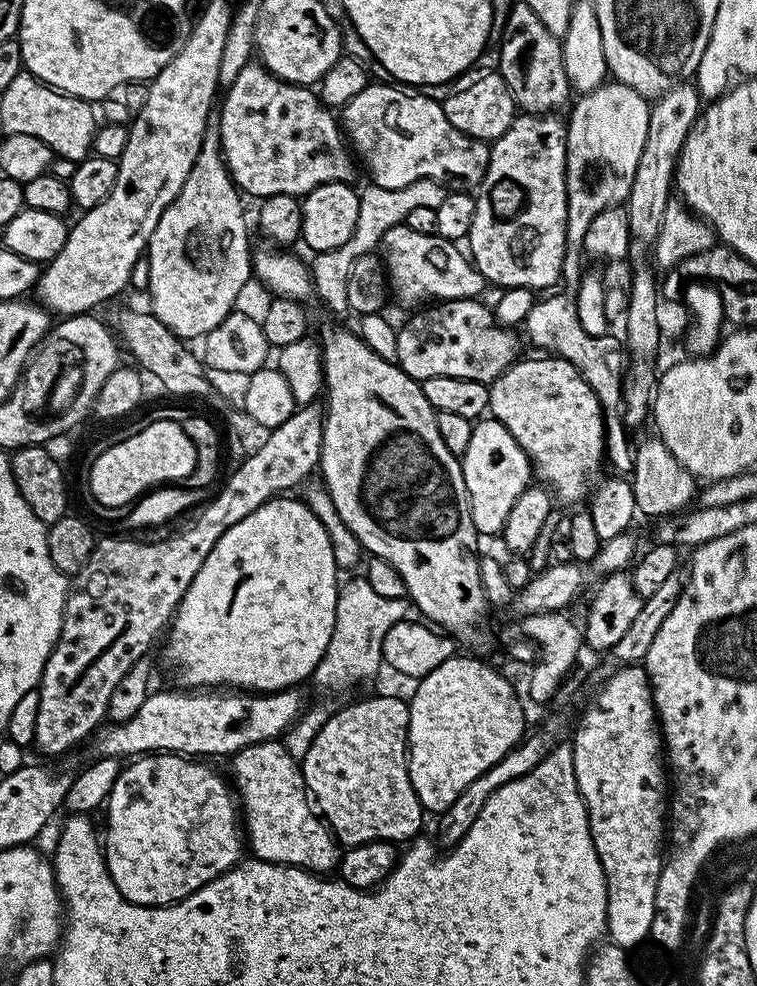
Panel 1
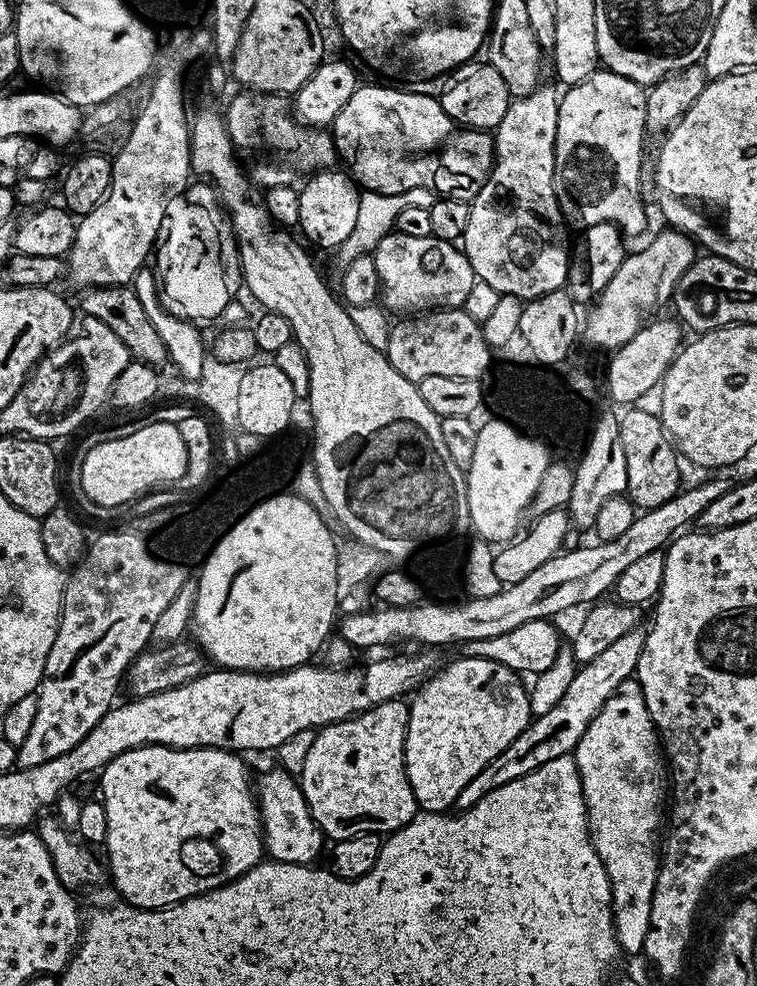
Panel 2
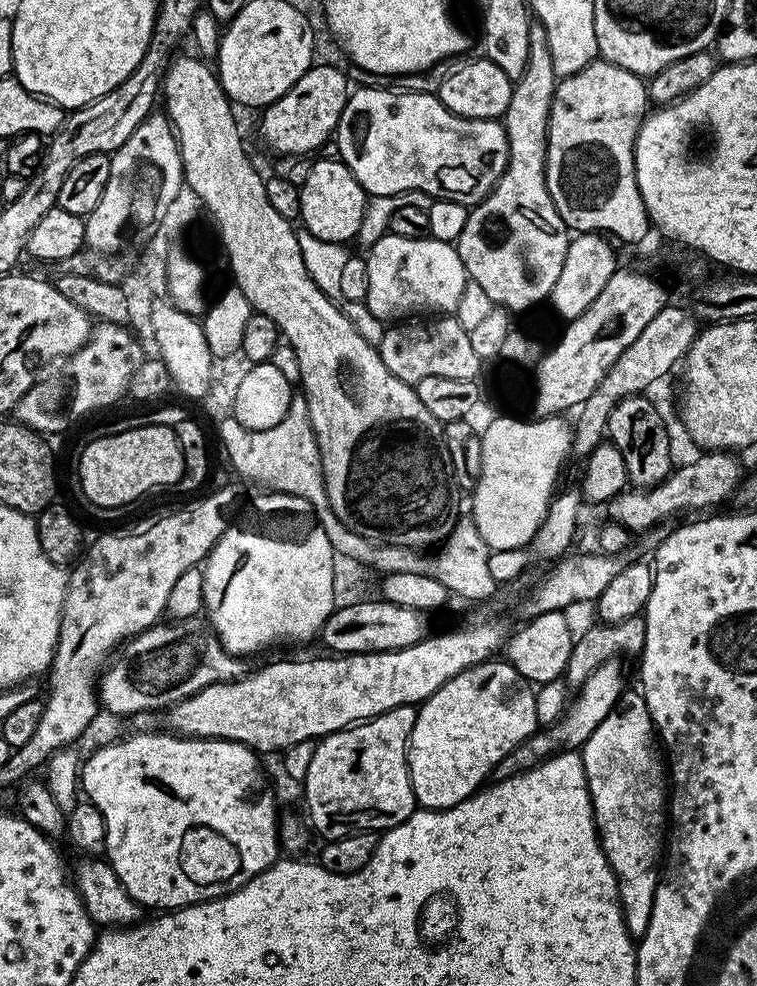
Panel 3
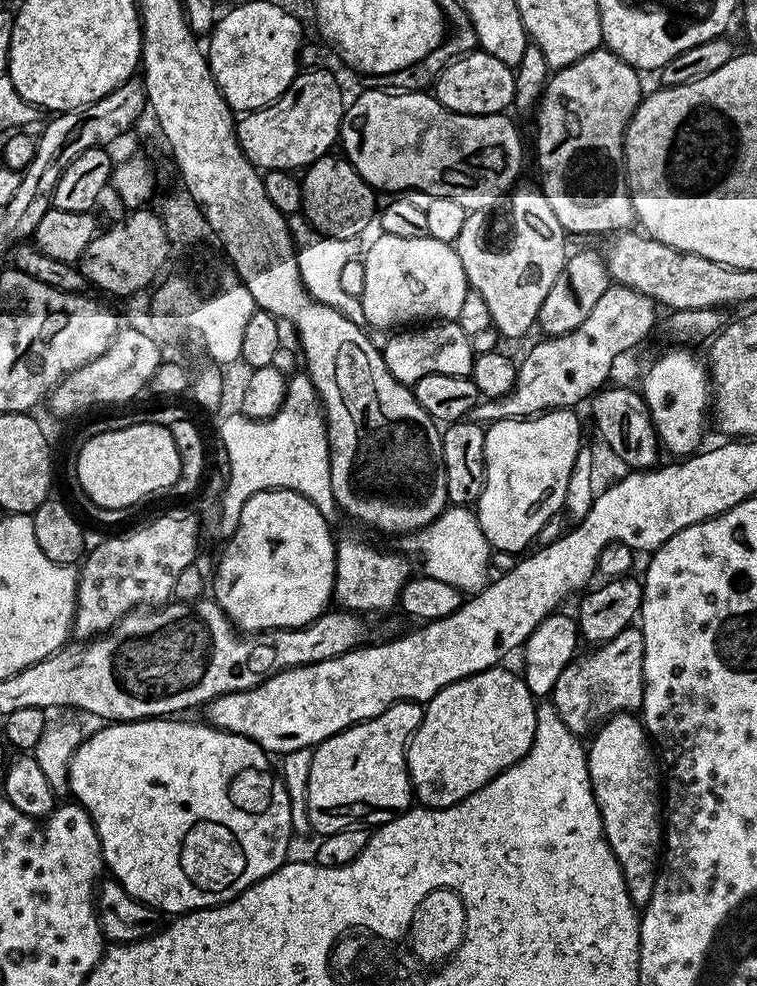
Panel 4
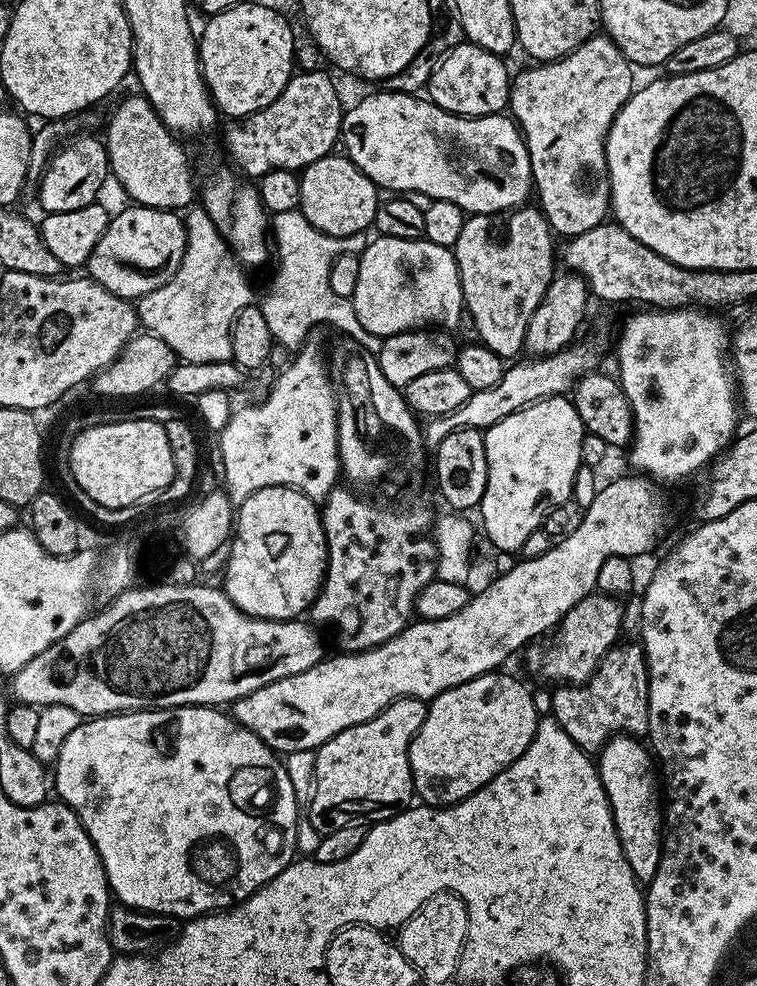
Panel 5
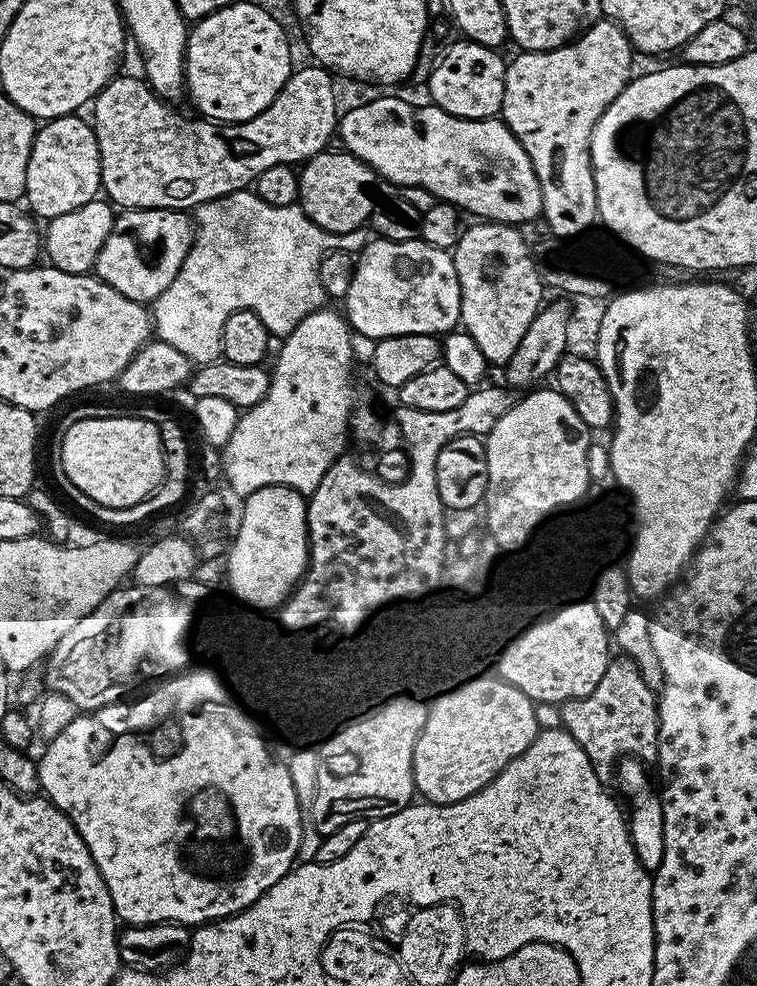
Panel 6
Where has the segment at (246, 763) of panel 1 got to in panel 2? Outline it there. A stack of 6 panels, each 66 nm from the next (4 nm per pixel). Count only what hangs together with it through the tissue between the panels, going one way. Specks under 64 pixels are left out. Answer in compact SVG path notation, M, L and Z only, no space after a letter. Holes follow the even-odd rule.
M273 766L261 778L260 784L258 780L258 803L267 855L282 864L315 865L324 844L326 848L326 837L317 826L316 819L312 817L297 777L279 766Z

